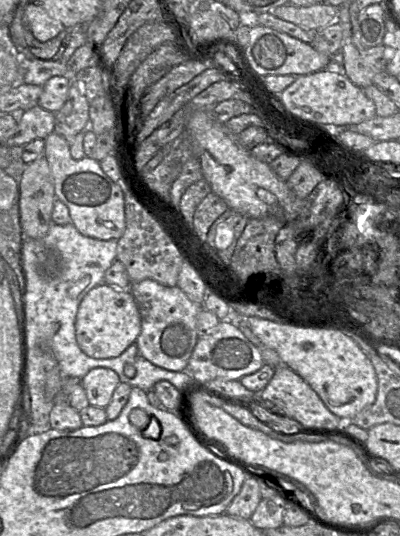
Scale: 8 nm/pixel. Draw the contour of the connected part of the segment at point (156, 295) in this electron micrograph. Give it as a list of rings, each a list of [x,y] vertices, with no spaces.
[[[151,279],[132,283],[130,291],[135,298],[141,318],[141,332],[135,343],[142,356],[168,371],[186,371],[199,339],[197,315],[202,309],[202,304],[191,301],[177,285],[168,287]]]

